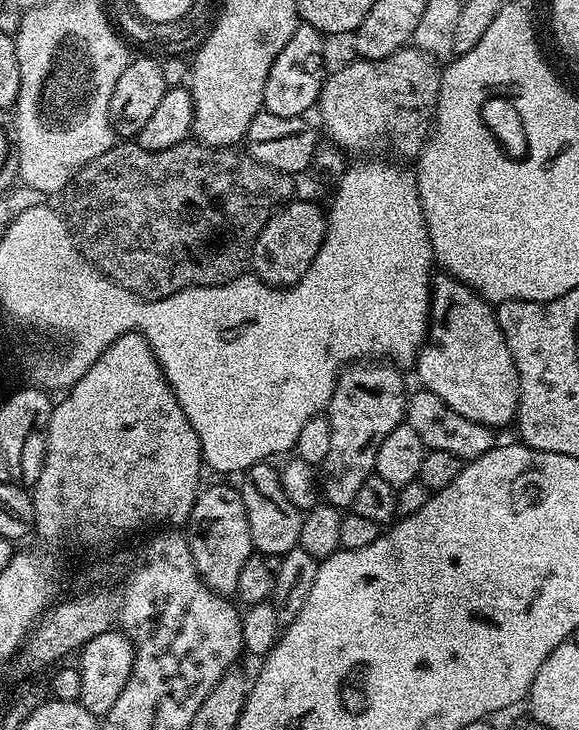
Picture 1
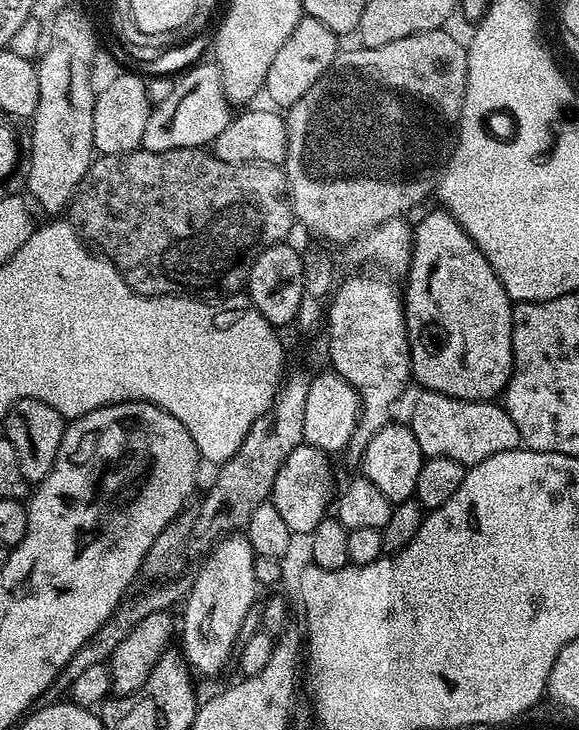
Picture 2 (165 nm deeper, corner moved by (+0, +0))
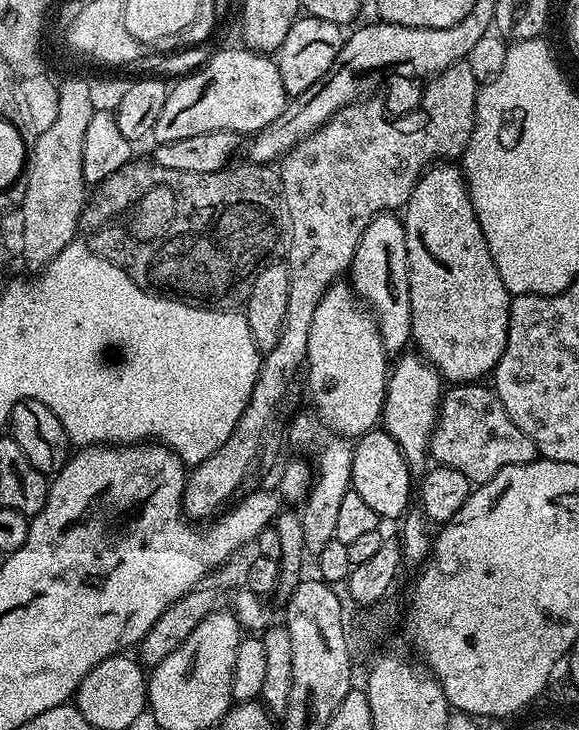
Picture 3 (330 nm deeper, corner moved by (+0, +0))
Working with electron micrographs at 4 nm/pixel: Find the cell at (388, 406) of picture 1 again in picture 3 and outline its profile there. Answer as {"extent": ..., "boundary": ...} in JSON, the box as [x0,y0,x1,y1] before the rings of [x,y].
{"extent":[350,214,412,354],"boundary":[[[396,214],[376,216],[366,226],[358,242],[358,250],[352,259],[350,287],[376,317],[384,350],[388,354],[400,354],[409,347],[412,338],[410,314],[410,282],[408,281],[408,255],[404,221]]]}

